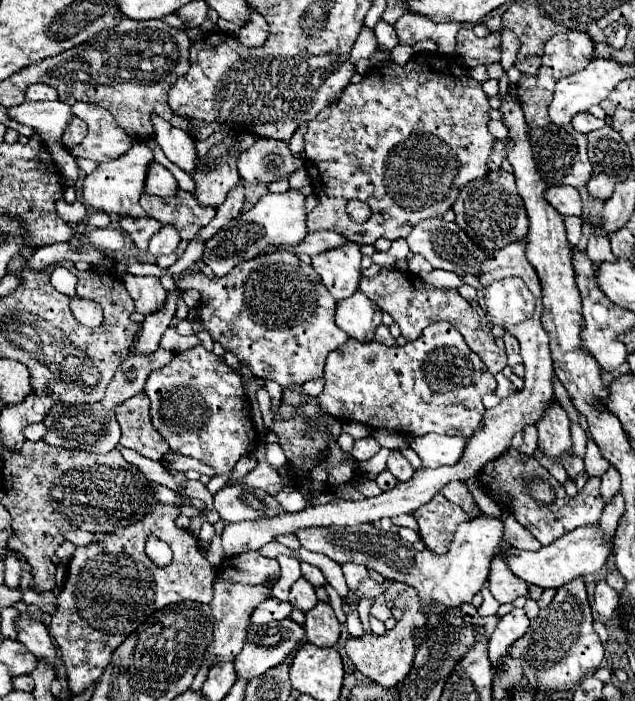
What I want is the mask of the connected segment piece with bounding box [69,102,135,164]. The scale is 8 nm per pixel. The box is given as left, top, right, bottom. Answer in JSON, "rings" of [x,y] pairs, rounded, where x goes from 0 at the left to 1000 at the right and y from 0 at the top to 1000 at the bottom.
{"rings":[[[121,146],[112,151],[112,157],[115,165],[134,171],[140,180],[140,188],[131,203],[124,208],[109,211],[118,225],[143,225],[159,234],[194,223],[213,205],[213,200],[187,183],[175,160],[162,157],[159,151]]]}

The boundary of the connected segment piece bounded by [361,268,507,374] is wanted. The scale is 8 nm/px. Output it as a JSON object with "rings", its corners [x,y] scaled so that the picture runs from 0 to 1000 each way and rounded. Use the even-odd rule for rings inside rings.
{"rings":[[[616,382],[616,385],[600,385],[591,397],[575,397],[572,394],[569,397],[569,414],[603,445],[613,445],[619,451],[622,462],[631,471],[631,479],[641,488],[657,485],[663,479],[663,474],[676,462],[701,456],[701,459],[707,459],[710,465],[717,465],[729,476],[735,494],[764,516],[764,522],[770,525],[773,534],[783,534],[783,531],[789,531],[798,522],[798,505],[783,496],[780,482],[773,476],[770,459],[764,454],[757,454],[717,411],[707,411],[707,414],[685,411],[685,408],[666,402],[660,394],[647,391],[644,385],[635,388],[635,385]]]}

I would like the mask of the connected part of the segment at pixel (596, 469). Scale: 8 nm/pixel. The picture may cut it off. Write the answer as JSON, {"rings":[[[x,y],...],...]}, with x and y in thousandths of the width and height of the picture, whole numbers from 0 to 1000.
{"rings":[[[924,628],[924,648],[921,648],[921,670],[924,670],[924,676],[946,682],[956,673],[956,668],[959,668],[959,662],[946,650],[940,633],[934,628]]]}

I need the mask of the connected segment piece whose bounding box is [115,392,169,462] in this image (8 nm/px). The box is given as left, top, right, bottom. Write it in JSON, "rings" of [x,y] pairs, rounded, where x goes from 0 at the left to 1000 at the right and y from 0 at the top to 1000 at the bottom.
{"rings":[[[225,559],[216,562],[216,565],[209,565],[209,568],[203,568],[203,571],[197,571],[194,576],[184,576],[184,579],[181,579],[181,593],[184,593],[184,599],[187,599],[187,605],[191,605],[191,616],[194,616],[194,622],[191,622],[191,628],[187,628],[191,636],[206,639],[206,642],[219,645],[222,650],[228,650],[228,653],[235,653],[235,656],[244,656],[244,659],[254,659],[254,656],[266,648],[263,631],[260,631],[257,622],[238,608],[238,596],[235,596],[235,568],[231,568]]]}

